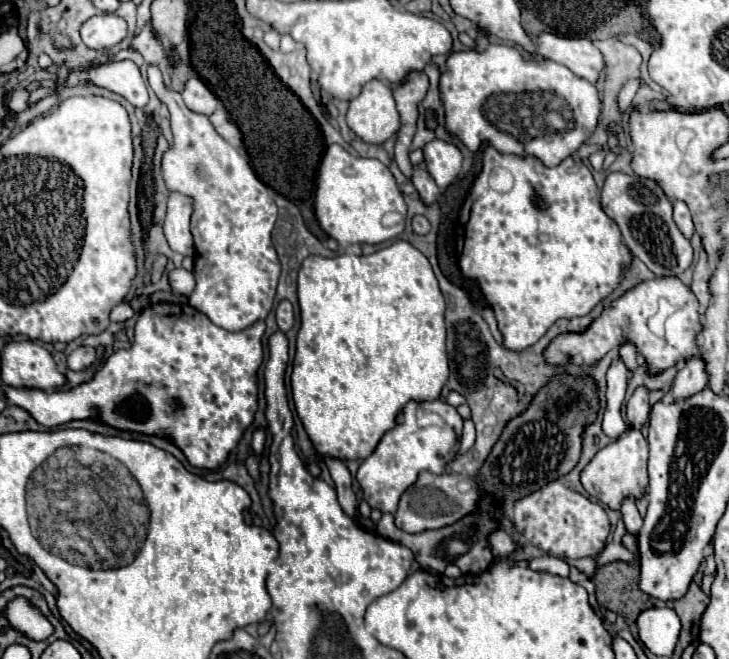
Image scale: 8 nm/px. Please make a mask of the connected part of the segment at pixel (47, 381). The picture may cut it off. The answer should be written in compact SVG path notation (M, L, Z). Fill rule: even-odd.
M7 342L1 352L1 382L15 388L51 390L65 384L51 354L35 342Z

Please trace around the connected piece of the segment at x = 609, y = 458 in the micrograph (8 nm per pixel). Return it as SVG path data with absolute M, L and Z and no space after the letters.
M633 428L629 434L613 440L609 446L599 450L595 454L595 458L581 470L579 480L581 480L581 484L589 496L597 498L599 502L607 504L609 508L619 510L623 496L637 498L637 496L645 494L645 488L649 484L647 454L649 454L647 440L643 438L643 434L639 430Z

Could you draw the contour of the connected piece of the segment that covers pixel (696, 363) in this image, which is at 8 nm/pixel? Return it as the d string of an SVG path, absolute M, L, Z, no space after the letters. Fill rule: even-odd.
M701 356L689 358L679 366L671 394L675 400L687 400L689 396L701 392L707 386L707 380L709 378L705 374L705 364L701 364Z

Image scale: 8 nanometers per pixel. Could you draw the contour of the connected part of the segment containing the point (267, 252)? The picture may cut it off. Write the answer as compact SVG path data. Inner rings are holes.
M149 66L147 70L149 84L157 92L159 100L167 104L171 114L171 130L173 130L173 144L163 154L161 160L161 174L169 192L185 194L193 200L193 214L191 214L191 234L195 240L195 290L189 294L189 304L201 310L213 324L225 328L229 332L245 330L247 326L255 324L257 320L265 320L273 308L273 298L277 290L277 280L281 274L281 264L277 258L277 250L273 248L271 232L277 222L277 204L267 192L267 186L255 176L247 158L239 154L229 142L225 142L207 116L191 112L181 94L167 88L163 84L161 72L157 66Z

